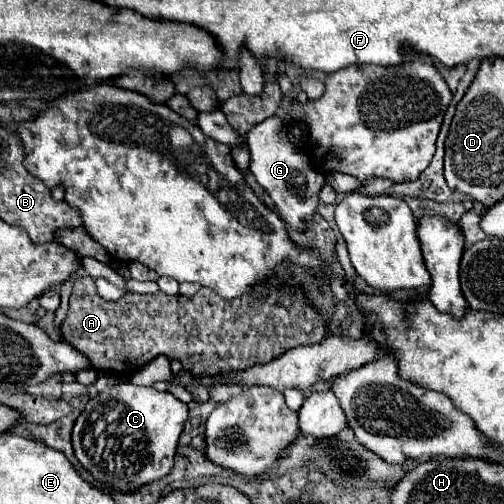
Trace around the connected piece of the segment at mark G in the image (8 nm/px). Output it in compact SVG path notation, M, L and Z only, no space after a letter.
M268 117L258 123L246 137L250 149L250 171L256 181L270 193L282 221L304 233L318 209L318 195L324 185L324 175L314 167L310 157L296 149L286 137L286 125L278 117Z

